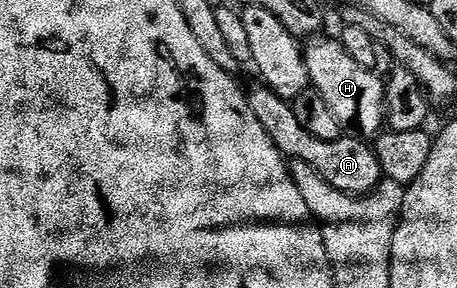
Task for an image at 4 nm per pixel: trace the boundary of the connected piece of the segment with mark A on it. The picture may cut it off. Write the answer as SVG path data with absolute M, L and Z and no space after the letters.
M263 82L248 85L247 95L251 111L255 113L255 118L259 118L259 123L263 125L263 130L267 130L267 138L275 142L275 146L281 155L290 161L298 160L307 162L319 178L326 180L335 190L346 192L349 196L358 198L368 196L383 177L379 158L372 147L369 148L364 139L358 138L352 134L343 134L335 142L323 142L323 138L315 138L315 134L307 134L303 126L299 126L299 118L295 118L295 110L292 103L287 100L281 100L275 90L271 90Z

